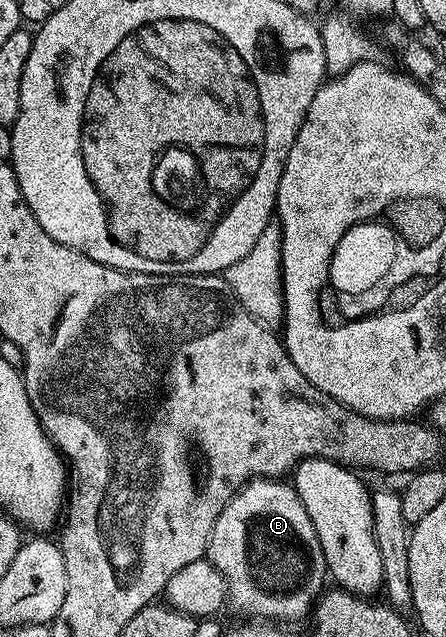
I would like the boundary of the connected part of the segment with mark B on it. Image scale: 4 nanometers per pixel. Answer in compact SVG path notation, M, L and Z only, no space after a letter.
M256 478L241 487L221 516L217 516L211 538L207 541L205 557L218 568L225 580L230 609L240 610L243 616L254 616L259 620L306 619L319 595L324 593L323 581L329 578L327 561L317 540L313 520L309 520L305 504L301 504L294 485L287 480Z

